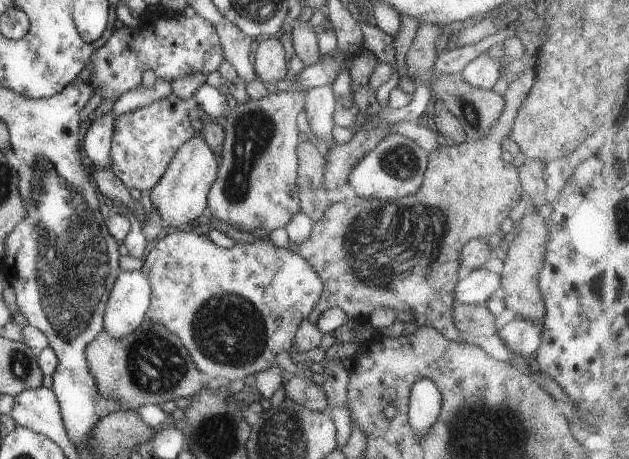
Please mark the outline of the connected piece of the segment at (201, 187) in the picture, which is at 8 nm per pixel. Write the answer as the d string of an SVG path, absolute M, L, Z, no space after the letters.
M197 131L192 138L189 138L184 144L181 144L174 156L170 159L169 165L165 168L158 182L149 190L148 196L151 200L151 206L160 218L163 226L177 228L182 224L192 224L202 210L207 206L207 194L212 182L217 175L218 158L210 150L210 147L204 142L201 134Z

